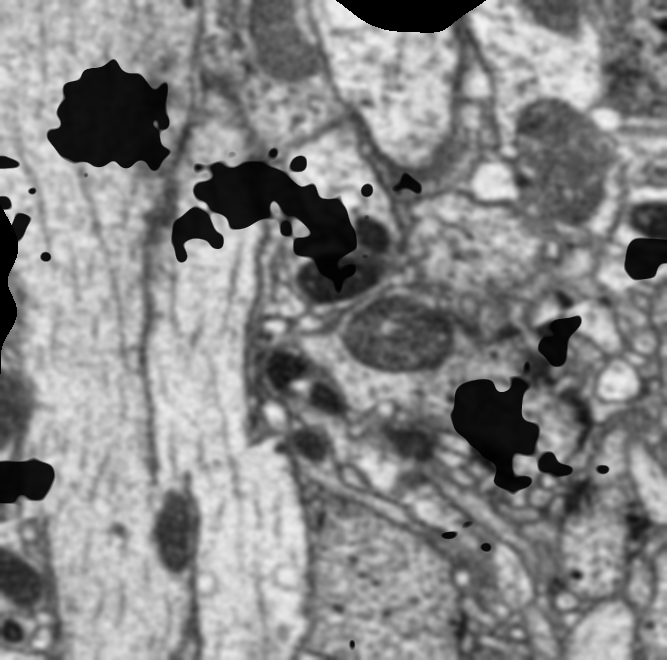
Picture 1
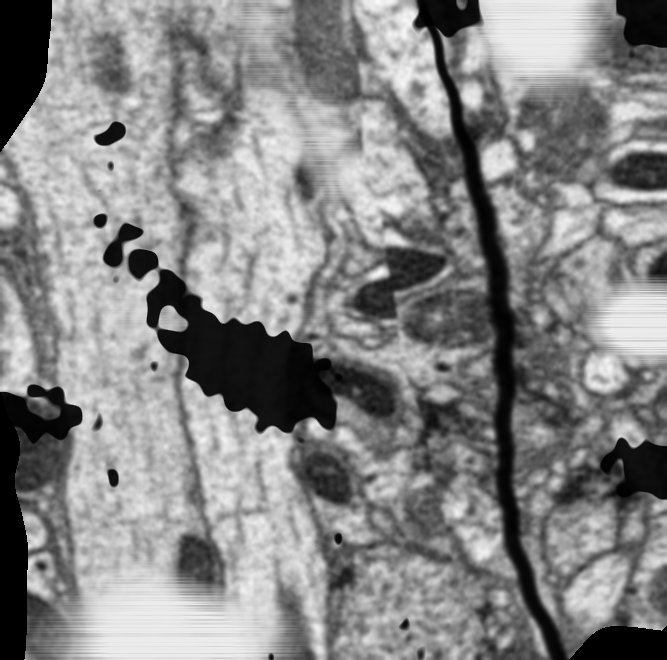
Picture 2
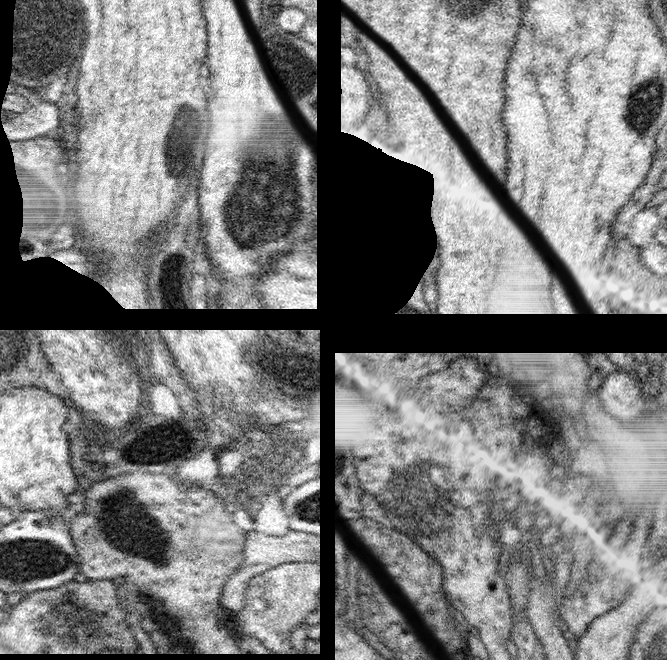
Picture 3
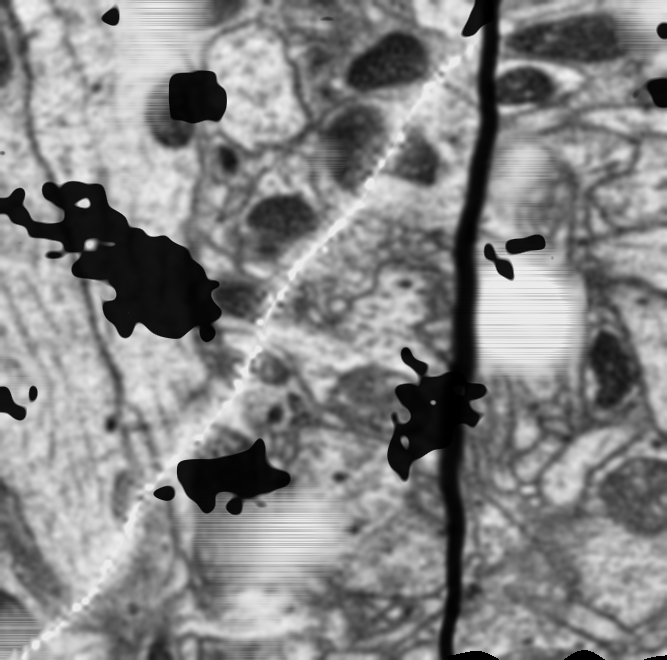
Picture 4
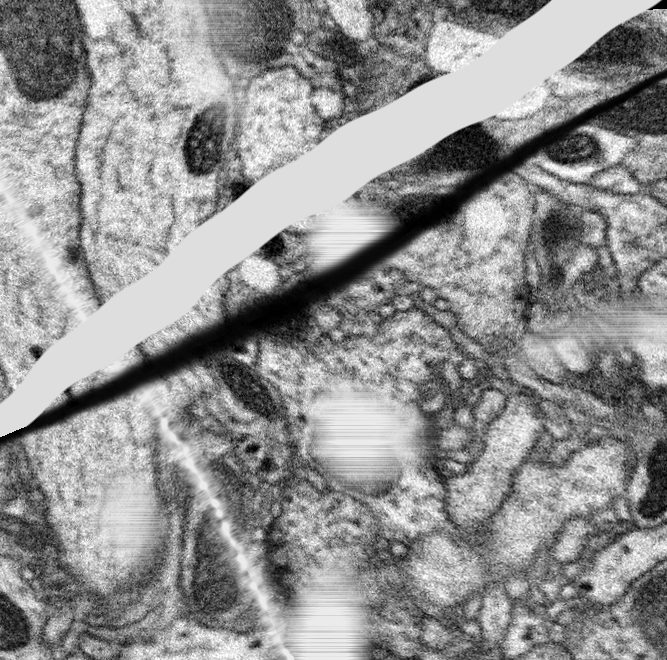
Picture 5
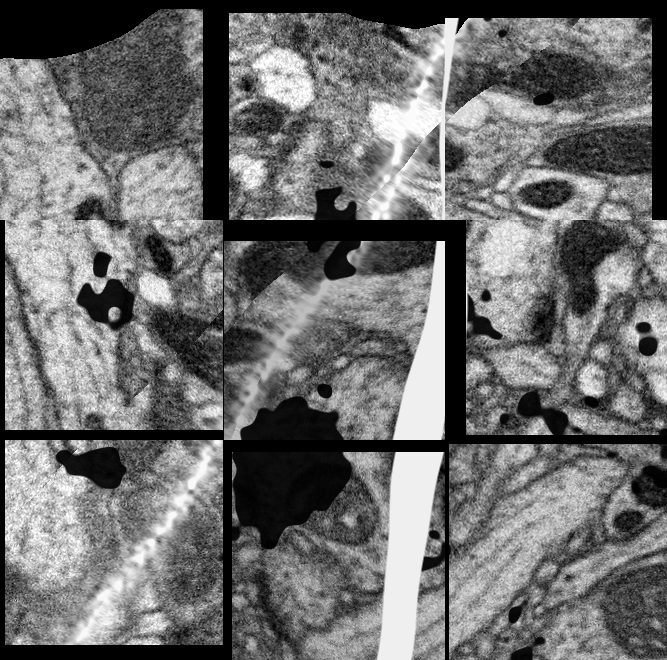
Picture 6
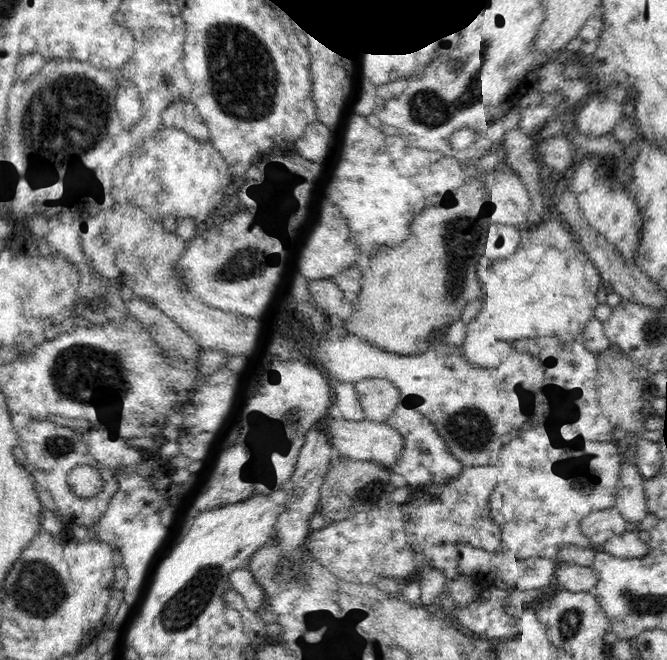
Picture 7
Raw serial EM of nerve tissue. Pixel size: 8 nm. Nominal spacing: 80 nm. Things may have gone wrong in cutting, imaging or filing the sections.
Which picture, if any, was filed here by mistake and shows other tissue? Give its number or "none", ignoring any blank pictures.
7

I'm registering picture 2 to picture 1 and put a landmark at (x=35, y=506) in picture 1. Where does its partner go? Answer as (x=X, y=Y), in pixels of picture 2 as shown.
(x=83, y=541)

